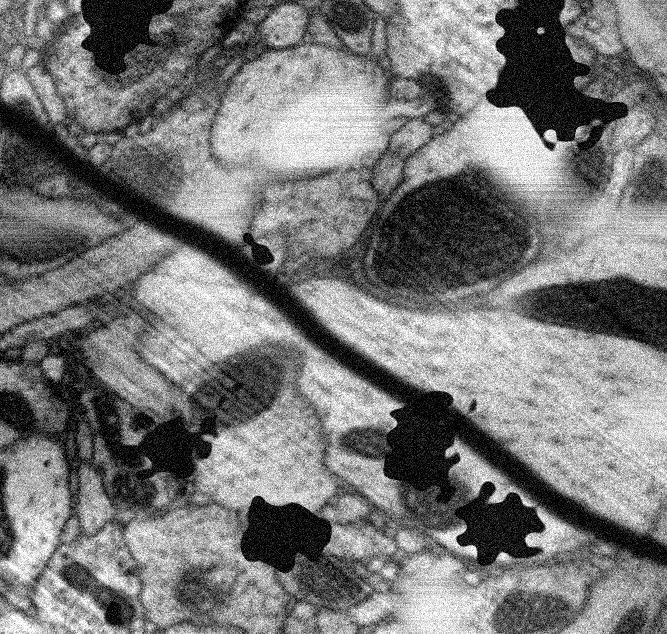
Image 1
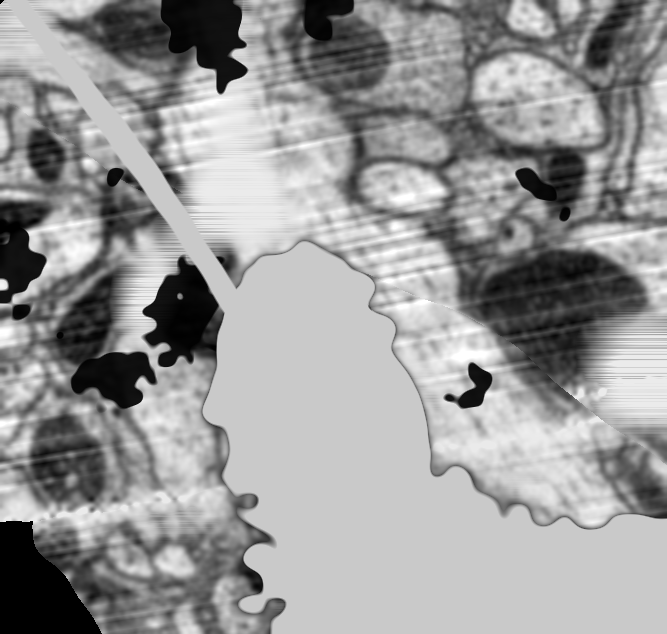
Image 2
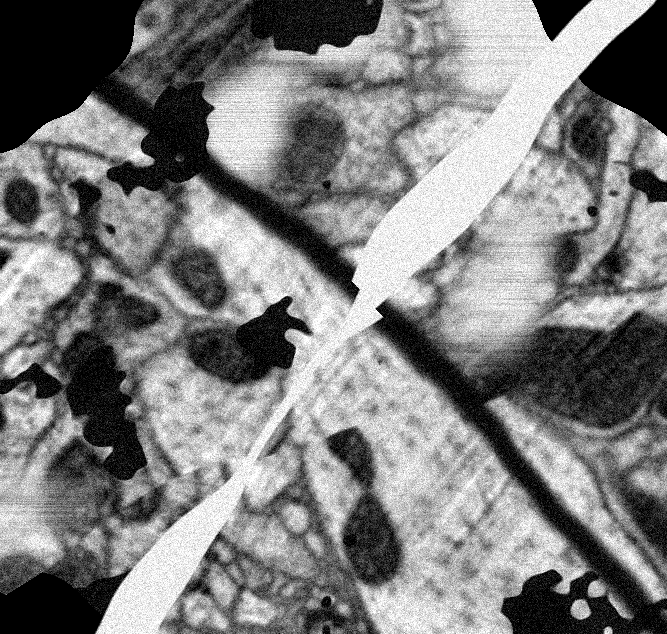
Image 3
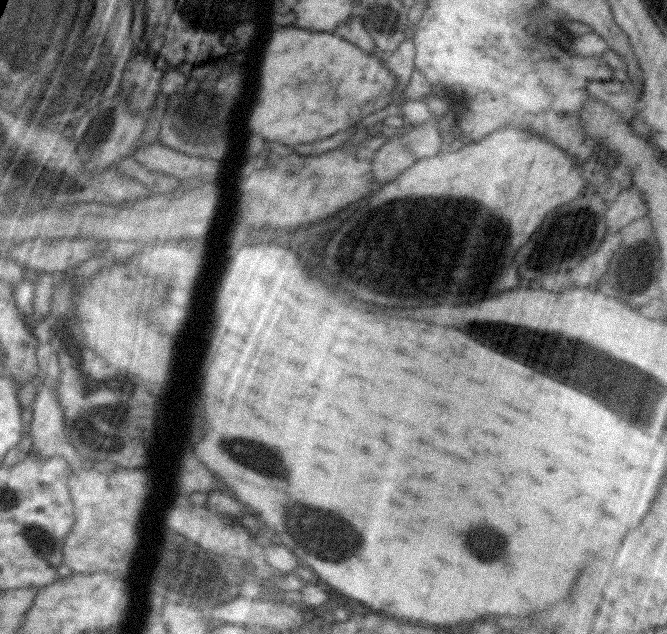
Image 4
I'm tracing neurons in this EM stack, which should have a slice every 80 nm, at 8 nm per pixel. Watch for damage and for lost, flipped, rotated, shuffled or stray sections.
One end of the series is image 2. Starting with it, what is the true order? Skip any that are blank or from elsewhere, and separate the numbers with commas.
2, 3, 1, 4

